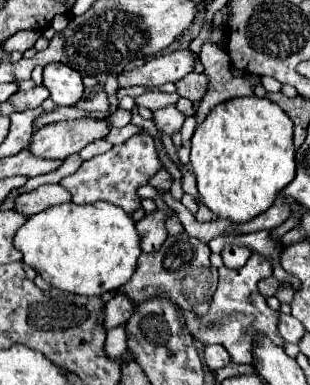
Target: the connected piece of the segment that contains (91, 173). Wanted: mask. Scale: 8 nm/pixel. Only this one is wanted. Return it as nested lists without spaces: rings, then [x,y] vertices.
[[[144,131],[142,135],[134,135],[122,145],[114,145],[110,151],[96,155],[80,165],[80,169],[60,181],[62,187],[66,187],[72,193],[72,201],[78,205],[90,205],[96,201],[108,201],[118,207],[122,207],[128,215],[132,215],[140,207],[140,197],[136,195],[136,189],[140,185],[146,185],[148,179],[162,169],[162,163],[156,155],[156,147],[152,137]]]

